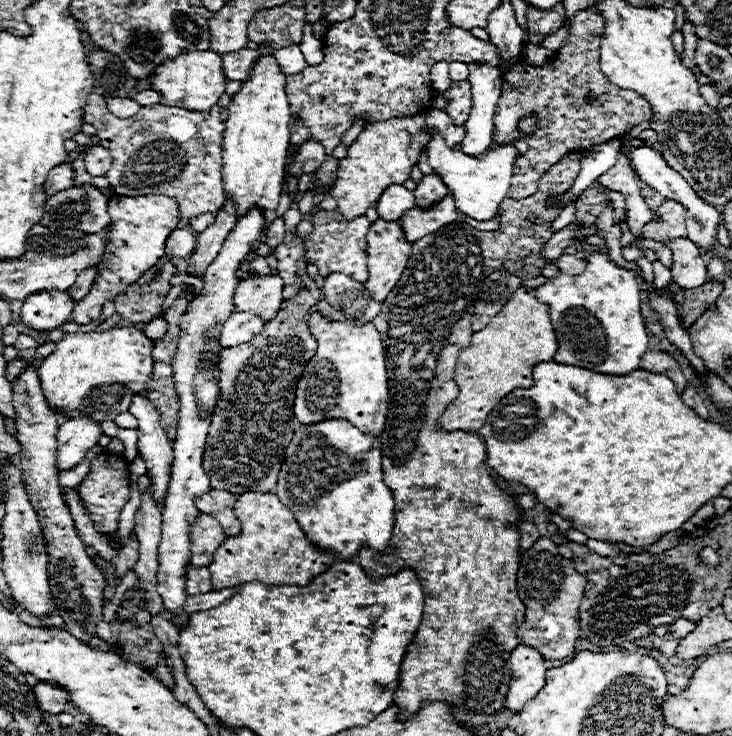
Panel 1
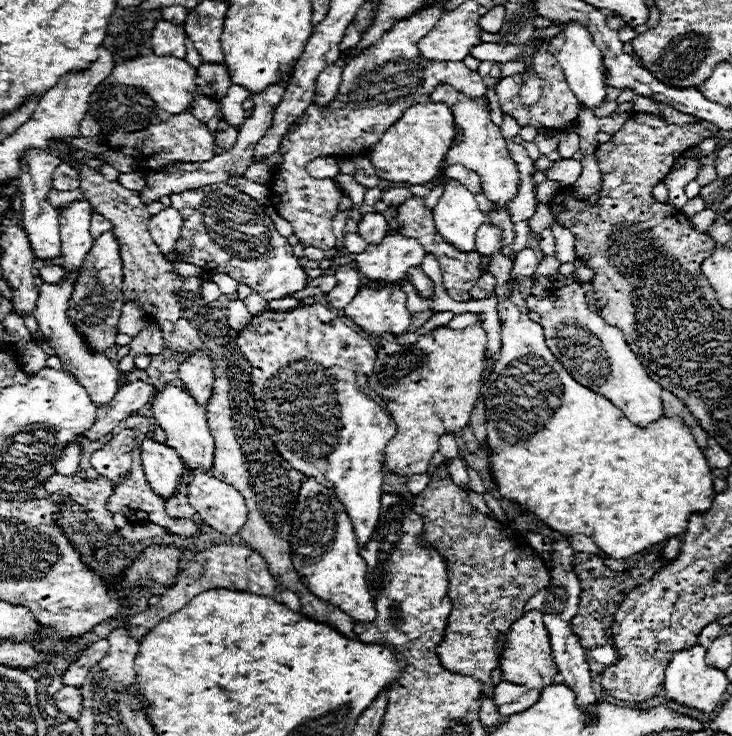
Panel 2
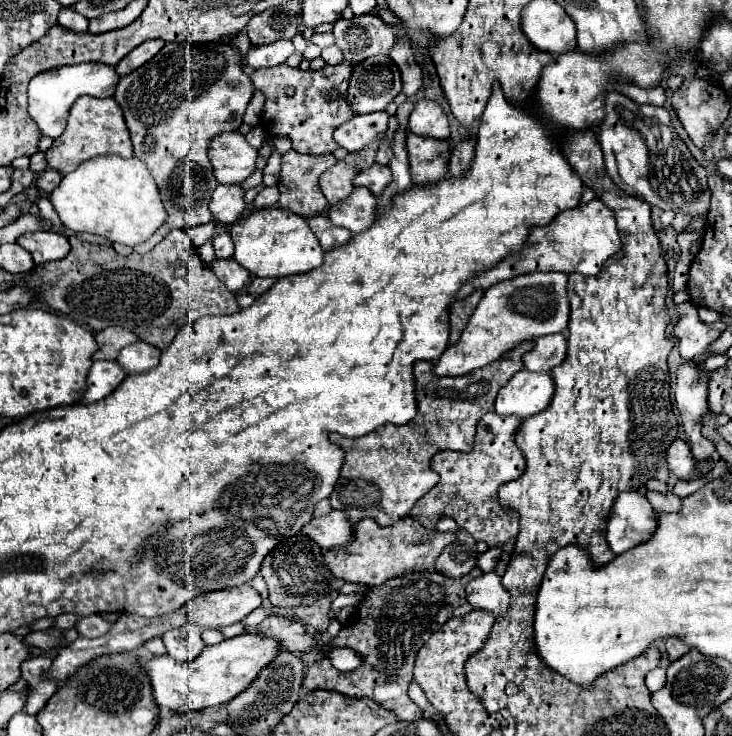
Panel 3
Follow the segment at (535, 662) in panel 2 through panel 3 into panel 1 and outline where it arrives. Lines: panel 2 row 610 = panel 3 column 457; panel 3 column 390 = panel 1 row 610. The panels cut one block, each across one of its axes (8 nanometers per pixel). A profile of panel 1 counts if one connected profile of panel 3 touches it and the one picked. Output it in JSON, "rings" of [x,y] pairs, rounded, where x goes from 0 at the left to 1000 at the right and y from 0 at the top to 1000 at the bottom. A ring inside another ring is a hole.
{"rings":[[[735,731],[732,739],[710,755],[705,793],[708,810],[719,823],[719,842],[708,853],[710,872],[732,880],[743,897],[768,897],[779,891],[790,870],[790,826],[801,785],[784,774],[781,761],[762,753],[751,731]]]}

